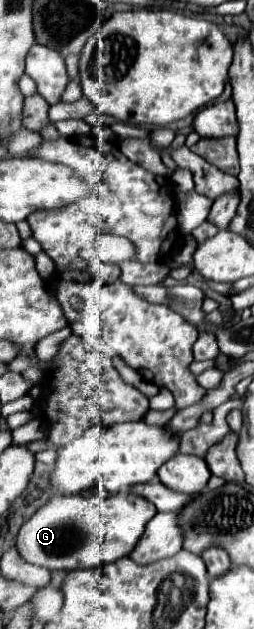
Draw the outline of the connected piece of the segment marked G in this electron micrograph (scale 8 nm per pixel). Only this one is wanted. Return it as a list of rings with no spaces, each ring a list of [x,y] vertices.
[[[97,488],[81,494],[53,496],[21,526],[17,534],[17,550],[27,562],[47,570],[97,568],[131,554],[145,532],[147,522],[155,514],[155,506],[133,492],[109,494]]]

